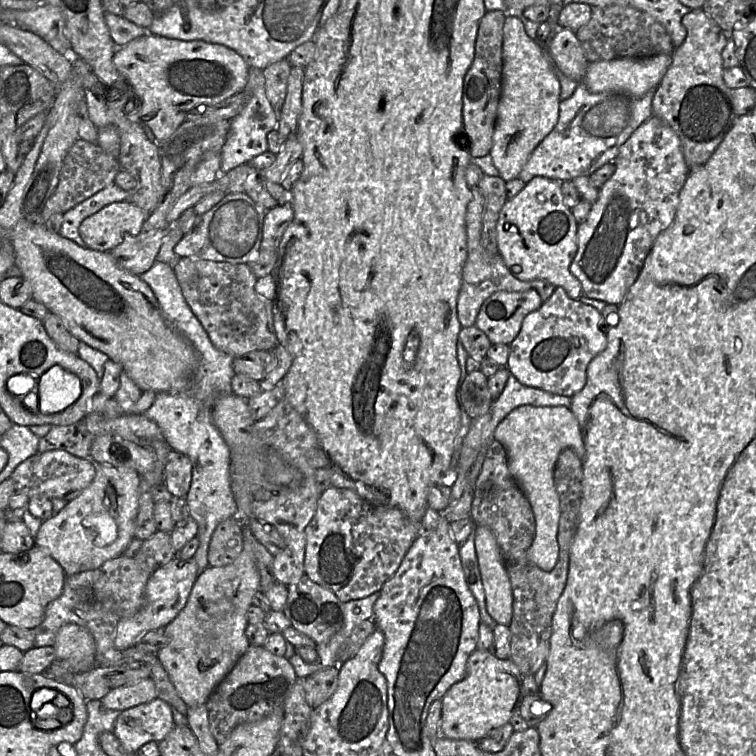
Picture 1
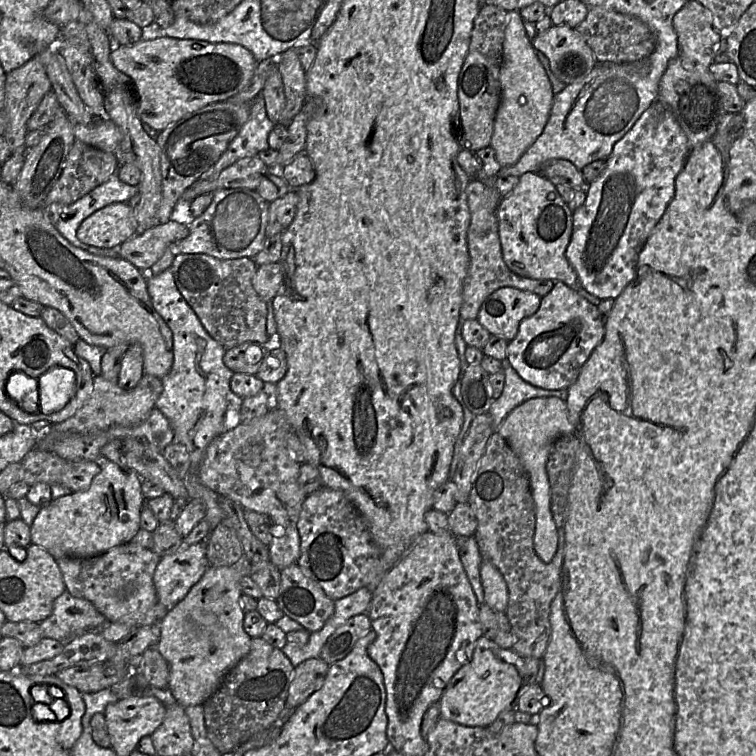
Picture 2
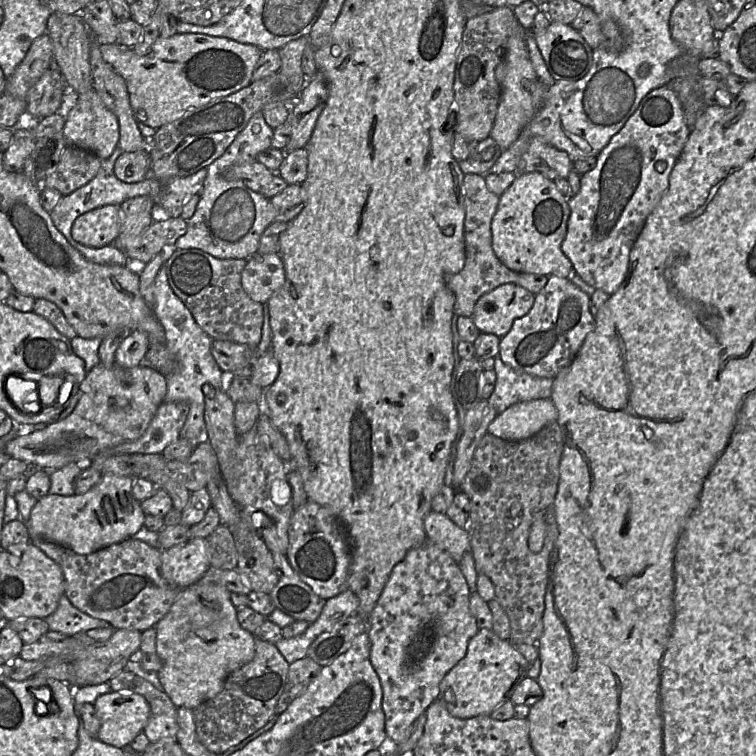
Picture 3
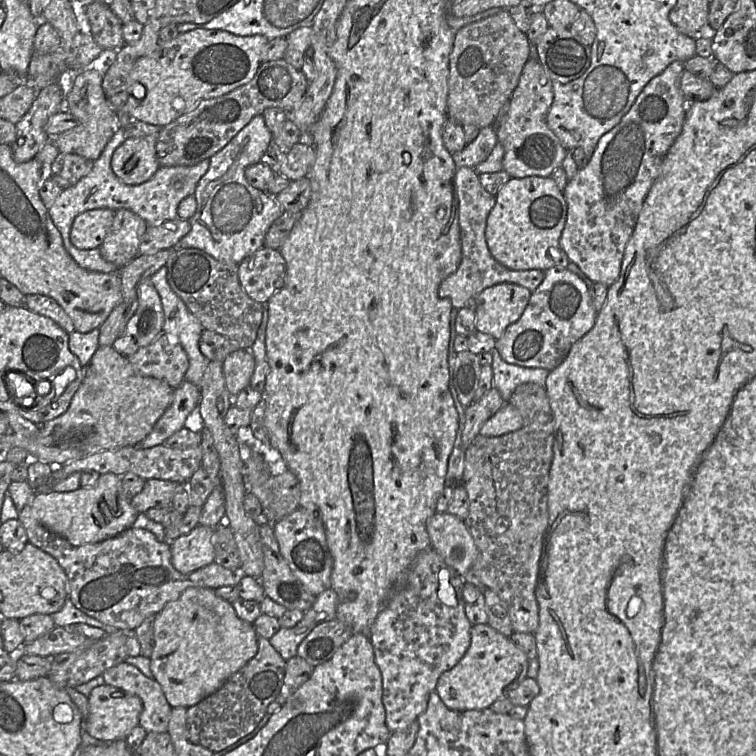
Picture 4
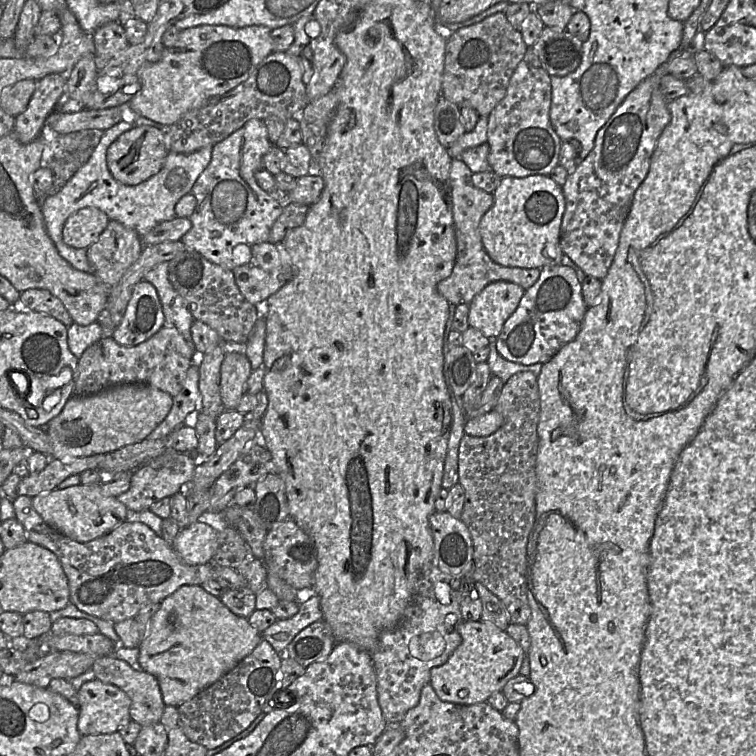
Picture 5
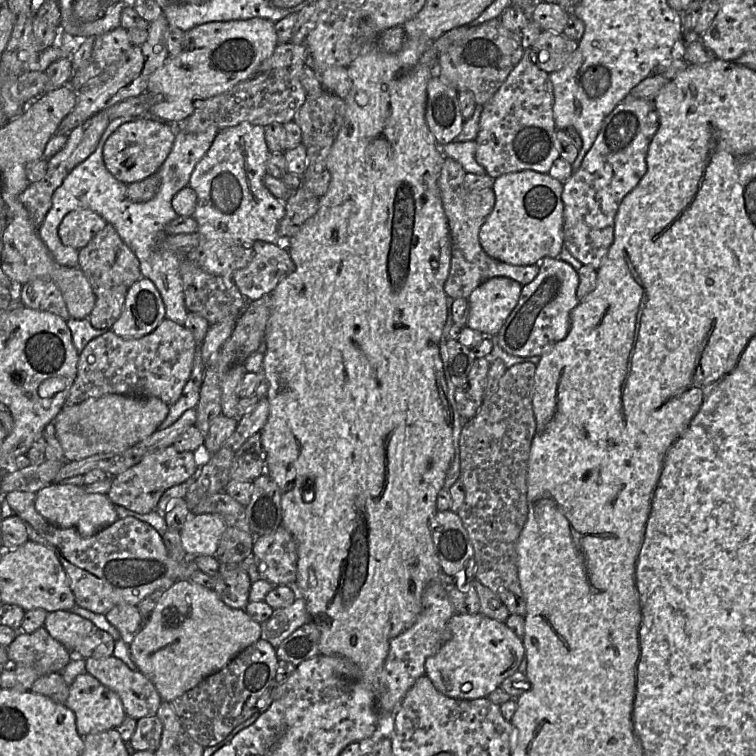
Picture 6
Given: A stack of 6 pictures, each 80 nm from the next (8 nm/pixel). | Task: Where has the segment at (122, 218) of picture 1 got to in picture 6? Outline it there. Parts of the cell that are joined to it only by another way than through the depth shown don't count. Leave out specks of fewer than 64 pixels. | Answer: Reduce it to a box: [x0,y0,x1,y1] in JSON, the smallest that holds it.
[58,209,107,250]

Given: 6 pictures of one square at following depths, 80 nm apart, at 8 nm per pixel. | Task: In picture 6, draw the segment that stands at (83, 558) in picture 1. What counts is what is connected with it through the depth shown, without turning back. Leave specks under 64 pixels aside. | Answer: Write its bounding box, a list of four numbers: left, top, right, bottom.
[35,483,120,538]

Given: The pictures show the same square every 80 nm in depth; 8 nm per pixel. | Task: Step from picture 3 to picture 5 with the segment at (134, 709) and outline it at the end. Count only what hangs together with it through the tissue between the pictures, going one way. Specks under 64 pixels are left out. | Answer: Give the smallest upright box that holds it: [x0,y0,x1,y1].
[77,679,131,736]

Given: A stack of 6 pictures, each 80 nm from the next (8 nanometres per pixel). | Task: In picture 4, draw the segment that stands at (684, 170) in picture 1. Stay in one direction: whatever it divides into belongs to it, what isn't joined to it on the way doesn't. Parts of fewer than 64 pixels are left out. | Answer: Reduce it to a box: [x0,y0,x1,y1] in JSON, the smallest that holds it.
[559,61,687,287]

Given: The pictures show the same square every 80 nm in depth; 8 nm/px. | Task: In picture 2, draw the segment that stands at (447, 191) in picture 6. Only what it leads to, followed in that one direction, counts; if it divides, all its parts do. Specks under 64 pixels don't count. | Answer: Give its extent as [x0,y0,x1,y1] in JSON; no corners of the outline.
[460,178,555,320]

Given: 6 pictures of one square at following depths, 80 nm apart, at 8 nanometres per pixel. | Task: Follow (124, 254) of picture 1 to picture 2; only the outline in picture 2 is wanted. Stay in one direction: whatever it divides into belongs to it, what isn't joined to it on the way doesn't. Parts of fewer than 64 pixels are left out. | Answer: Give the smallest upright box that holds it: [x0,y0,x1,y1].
[117,220,188,272]

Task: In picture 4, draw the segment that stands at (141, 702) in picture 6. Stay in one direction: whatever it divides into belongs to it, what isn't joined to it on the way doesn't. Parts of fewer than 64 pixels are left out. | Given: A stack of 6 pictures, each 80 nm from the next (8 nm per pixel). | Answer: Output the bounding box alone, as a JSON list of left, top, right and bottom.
[102,662,172,733]

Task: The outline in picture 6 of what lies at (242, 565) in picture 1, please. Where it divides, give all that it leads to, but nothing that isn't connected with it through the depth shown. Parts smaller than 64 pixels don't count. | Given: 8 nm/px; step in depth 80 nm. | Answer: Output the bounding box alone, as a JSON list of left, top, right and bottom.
[129,580,260,703]

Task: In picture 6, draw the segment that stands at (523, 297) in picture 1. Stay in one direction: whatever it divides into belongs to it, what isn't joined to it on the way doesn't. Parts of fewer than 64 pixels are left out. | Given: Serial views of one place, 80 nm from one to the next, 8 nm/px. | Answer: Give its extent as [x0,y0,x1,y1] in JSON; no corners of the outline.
[466,277,522,337]

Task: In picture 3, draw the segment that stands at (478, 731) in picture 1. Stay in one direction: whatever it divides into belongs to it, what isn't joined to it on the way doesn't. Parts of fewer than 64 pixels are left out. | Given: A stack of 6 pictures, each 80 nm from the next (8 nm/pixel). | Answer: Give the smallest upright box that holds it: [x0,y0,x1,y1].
[439,629,530,718]

